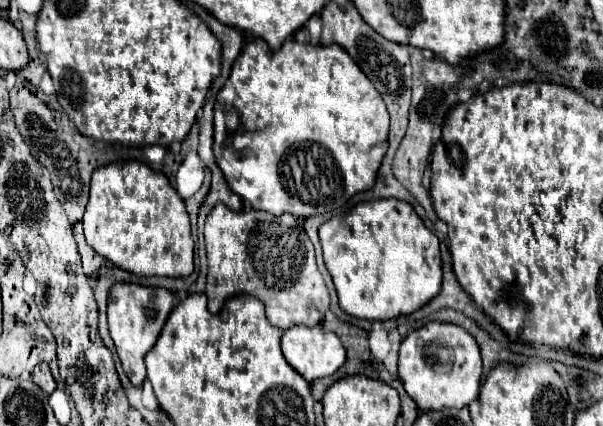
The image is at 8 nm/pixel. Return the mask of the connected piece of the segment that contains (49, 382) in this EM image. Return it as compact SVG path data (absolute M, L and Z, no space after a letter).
M46 362L38 364L38 366L32 370L32 380L34 380L34 384L40 386L46 394L52 394L52 392L56 390L56 382L54 382L54 378L52 378L50 368L48 368Z

